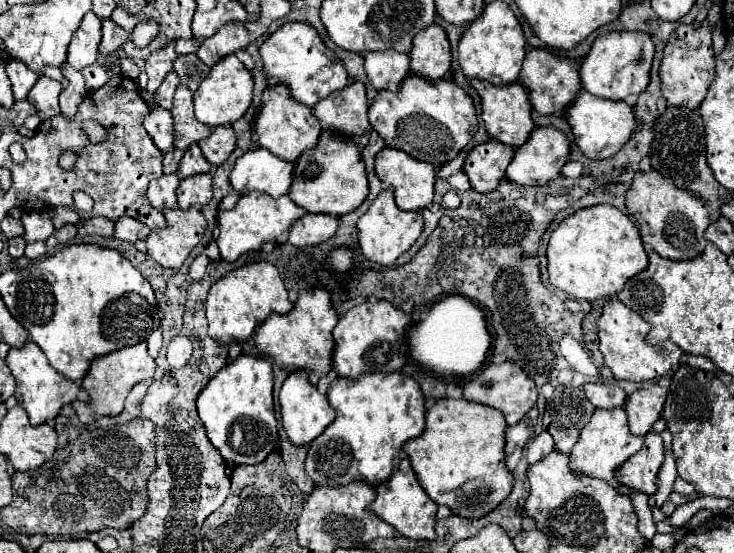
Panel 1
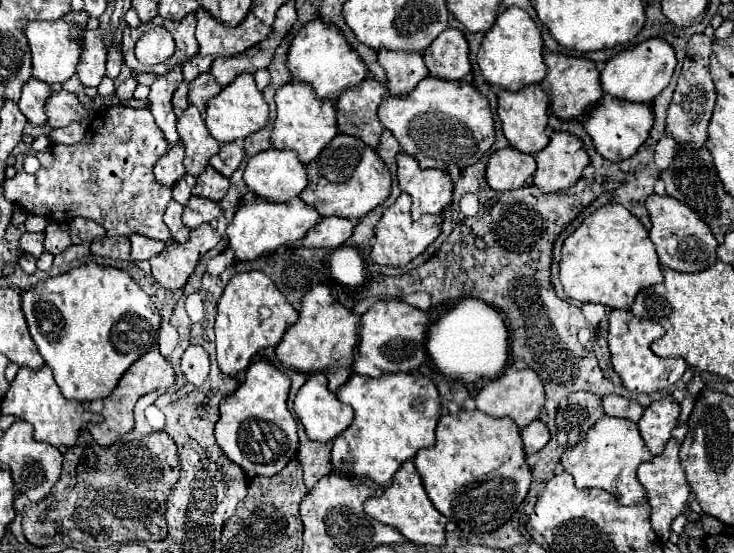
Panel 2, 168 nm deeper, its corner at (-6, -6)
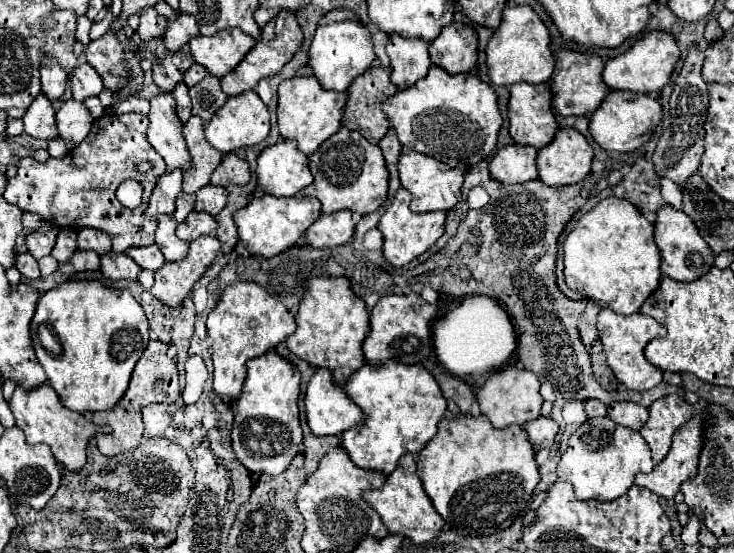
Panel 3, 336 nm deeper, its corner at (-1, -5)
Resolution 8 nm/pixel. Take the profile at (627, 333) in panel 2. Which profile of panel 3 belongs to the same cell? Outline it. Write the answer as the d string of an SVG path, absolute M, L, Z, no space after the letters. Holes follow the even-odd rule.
M602 309L598 315L598 335L604 345L606 361L620 383L624 383L628 389L634 389L634 391L648 391L648 389L656 387L658 383L662 383L664 371L654 367L644 357L644 347L648 345L648 341L652 341L654 337L666 335L666 329L660 323L656 323L654 319L650 319L646 315L638 315L638 313L622 315L612 309Z

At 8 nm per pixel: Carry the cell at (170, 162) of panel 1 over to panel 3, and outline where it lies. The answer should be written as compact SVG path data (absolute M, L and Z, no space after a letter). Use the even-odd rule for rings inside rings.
M180 193L178 197L176 197L176 211L174 211L174 219L178 221L178 223L182 223L184 219L186 219L186 215L194 209L194 195L190 195L190 193Z

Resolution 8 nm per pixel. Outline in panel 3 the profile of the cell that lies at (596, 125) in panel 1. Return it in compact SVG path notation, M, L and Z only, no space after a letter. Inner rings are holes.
M610 91L600 107L590 117L590 135L608 153L628 153L650 141L654 127L662 117L662 107L654 95L634 95L628 91Z

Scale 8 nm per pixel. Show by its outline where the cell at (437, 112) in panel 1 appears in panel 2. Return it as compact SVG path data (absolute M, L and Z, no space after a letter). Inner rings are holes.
M427 76L407 96L387 96L379 106L379 120L423 168L463 170L479 162L495 142L495 122L489 102L467 80L451 82Z

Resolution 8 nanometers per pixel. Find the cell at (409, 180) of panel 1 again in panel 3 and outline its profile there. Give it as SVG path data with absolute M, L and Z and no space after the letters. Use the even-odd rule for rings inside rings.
M404 151L398 161L398 171L400 171L402 187L412 193L410 209L414 213L448 211L460 201L460 187L464 181L464 173L458 169L442 167L442 163L438 163L436 159L430 159L426 155L418 155L416 151Z

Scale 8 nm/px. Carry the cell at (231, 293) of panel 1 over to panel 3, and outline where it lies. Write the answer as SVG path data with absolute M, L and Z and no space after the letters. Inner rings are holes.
M238 281L226 287L220 295L216 307L208 315L208 333L214 339L212 343L212 361L214 361L214 391L226 399L236 401L242 391L242 383L246 377L246 361L258 357L278 343L286 341L288 335L294 333L296 323L292 313L274 299L260 283L254 281Z

